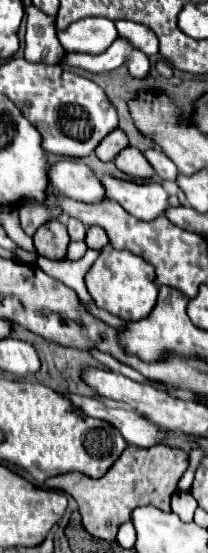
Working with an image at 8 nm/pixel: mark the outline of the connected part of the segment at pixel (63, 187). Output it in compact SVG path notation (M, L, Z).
M61 159L49 167L49 185L69 199L97 203L105 197L101 181L95 173L75 159Z

